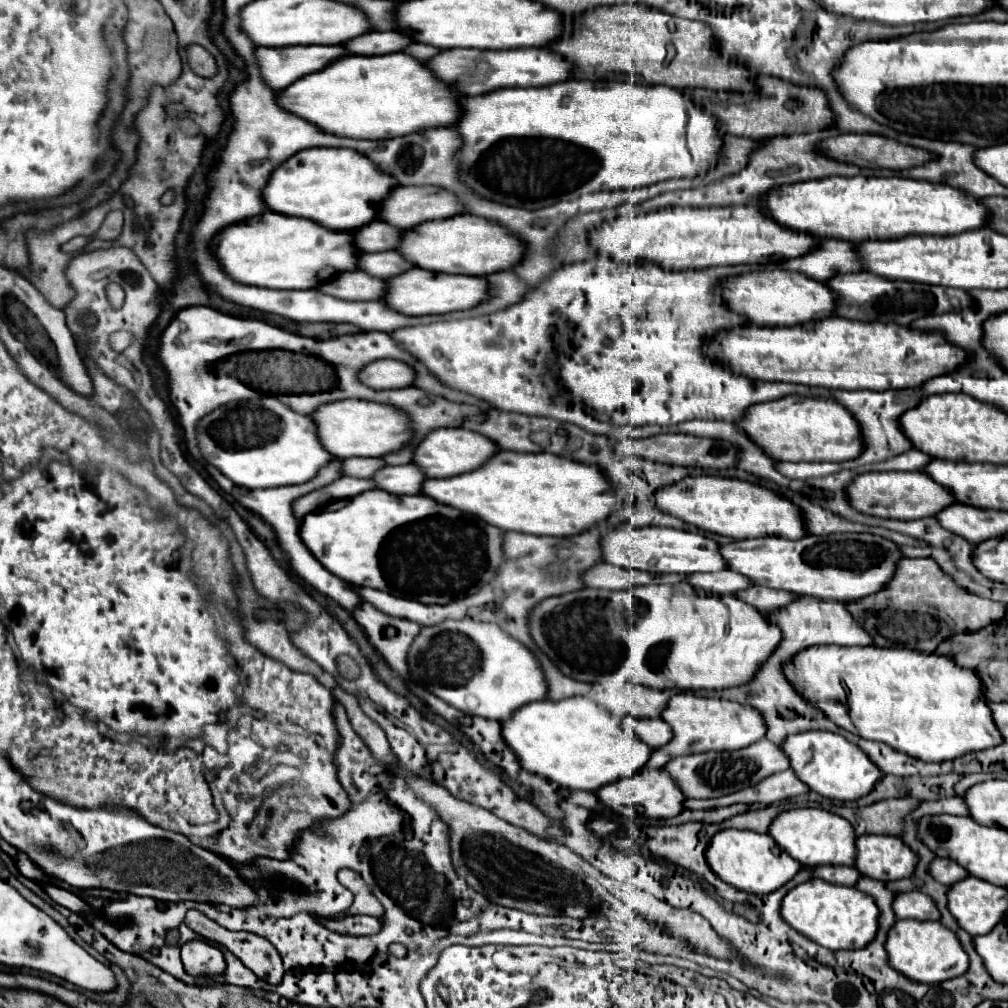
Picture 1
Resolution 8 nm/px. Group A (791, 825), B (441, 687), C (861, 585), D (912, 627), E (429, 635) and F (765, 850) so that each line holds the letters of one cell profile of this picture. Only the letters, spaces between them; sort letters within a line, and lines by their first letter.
A
B E
C
D
F

